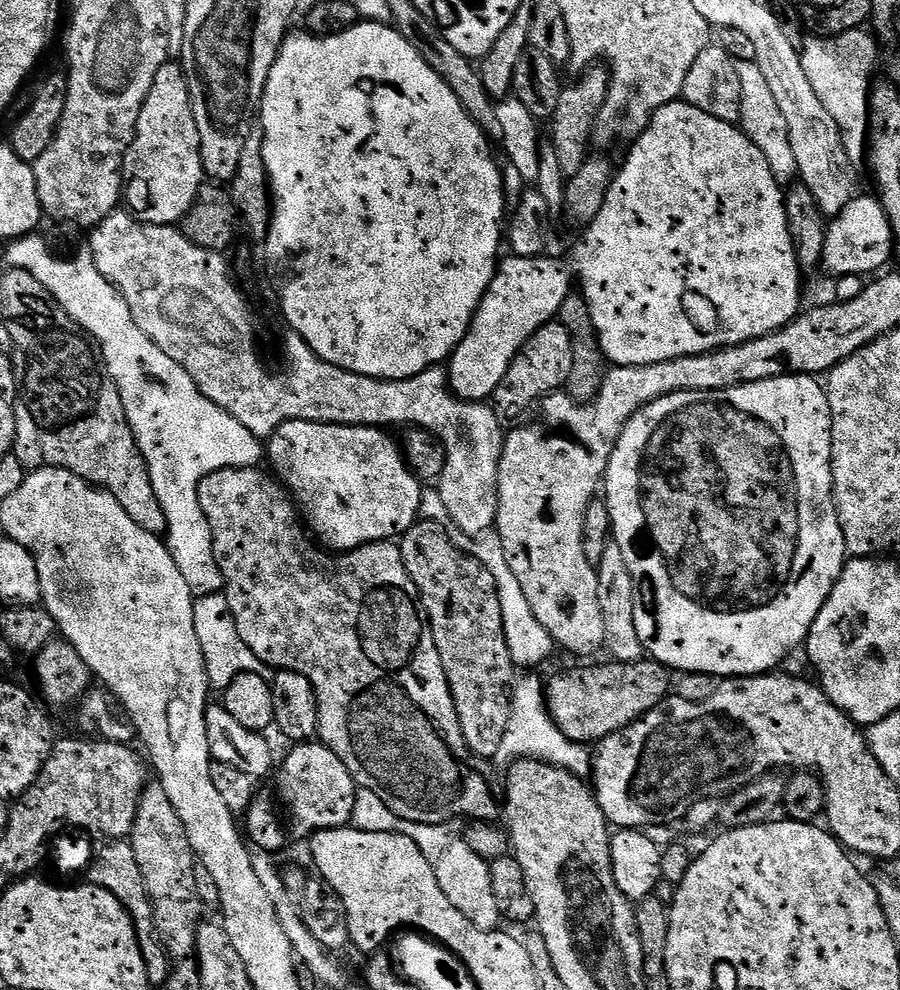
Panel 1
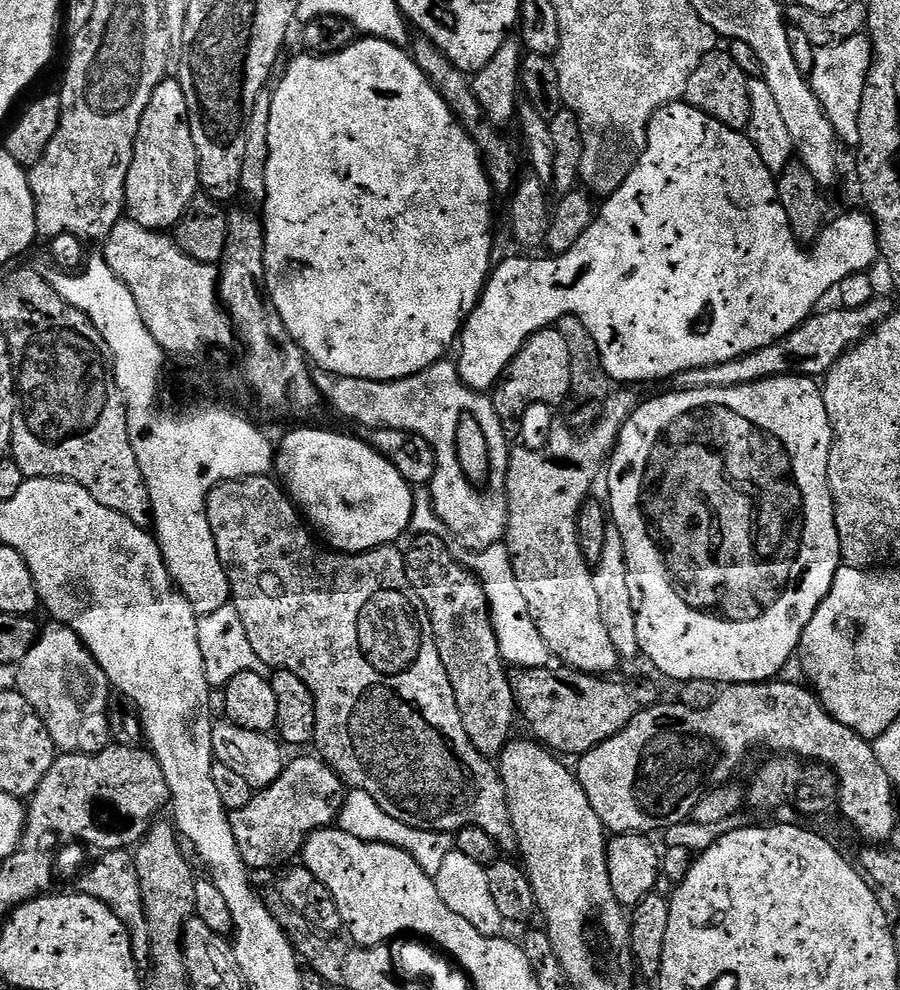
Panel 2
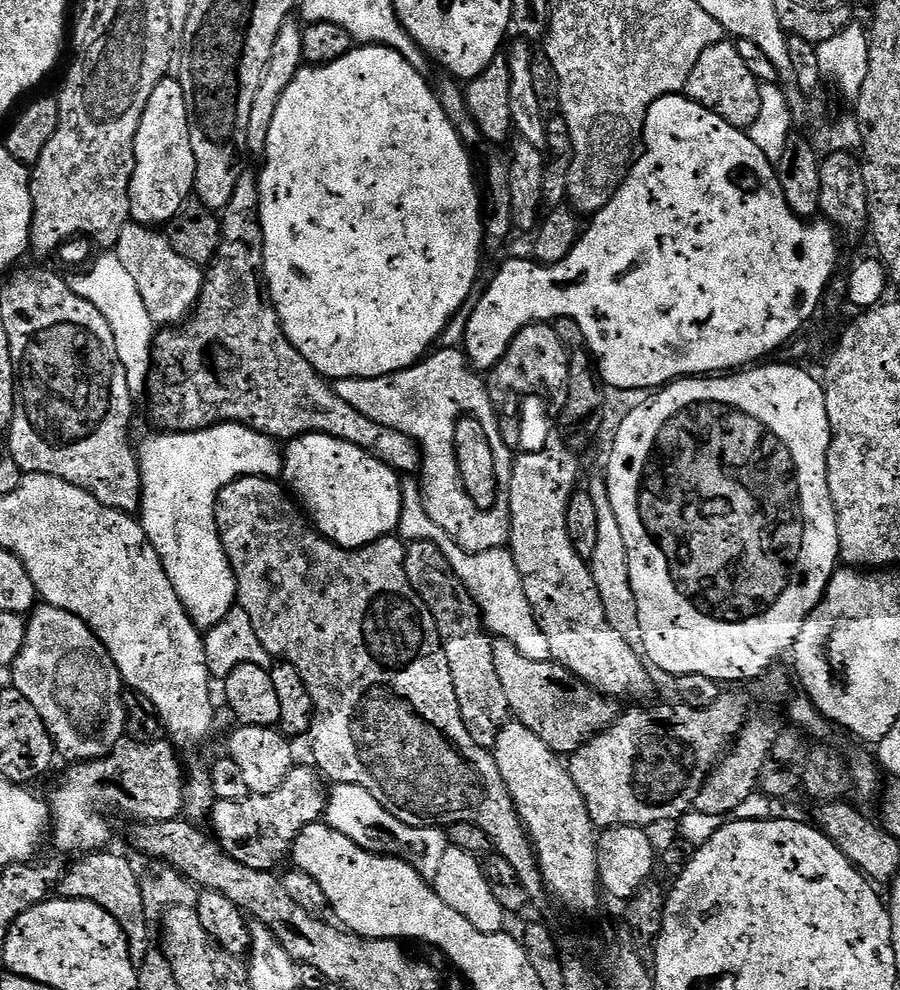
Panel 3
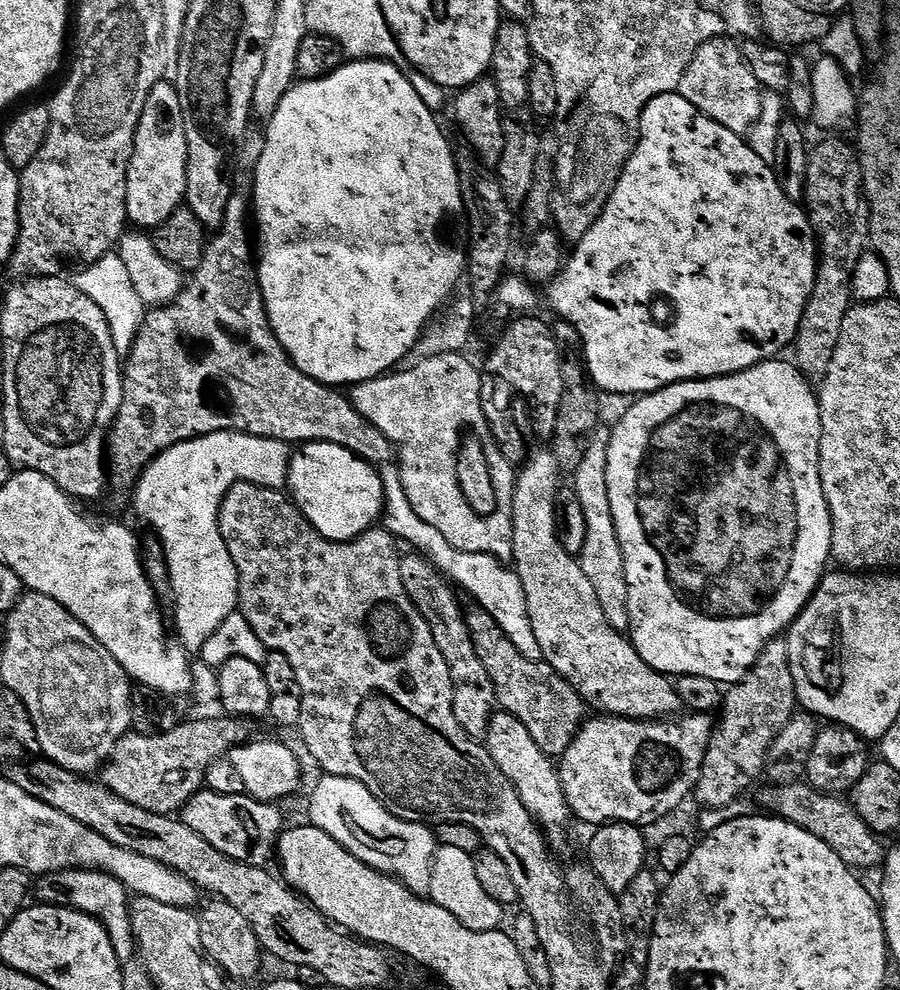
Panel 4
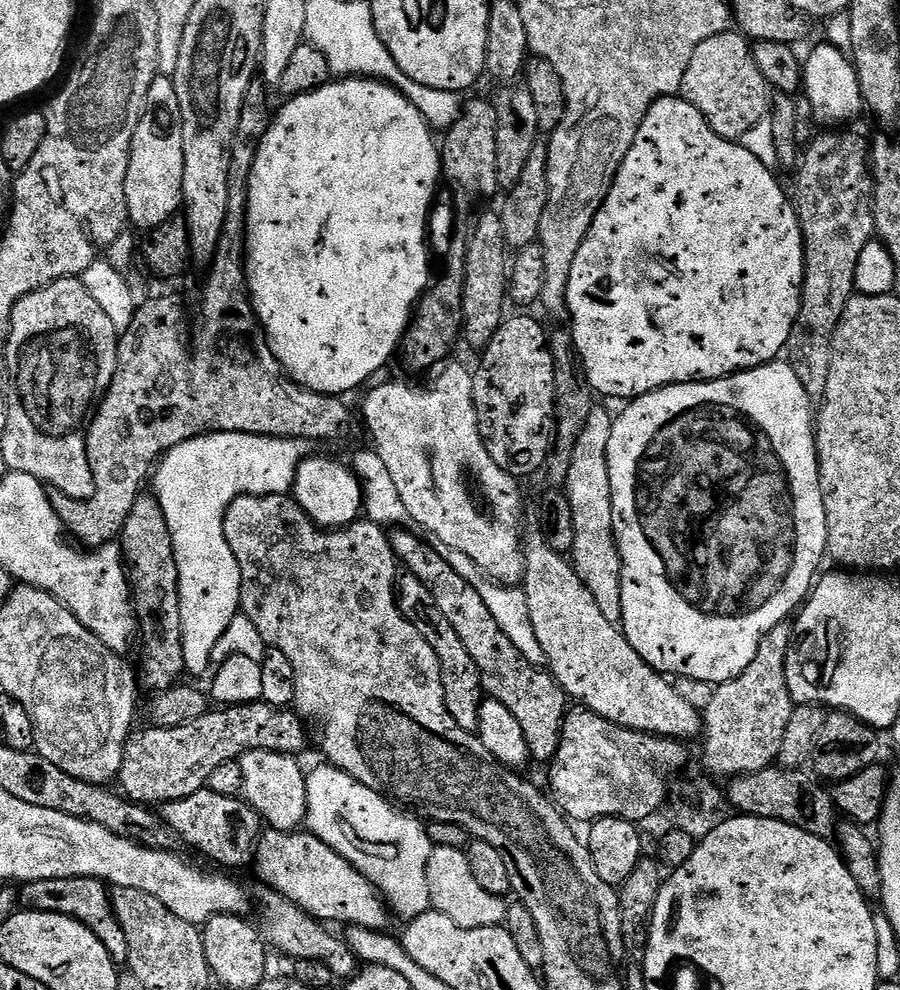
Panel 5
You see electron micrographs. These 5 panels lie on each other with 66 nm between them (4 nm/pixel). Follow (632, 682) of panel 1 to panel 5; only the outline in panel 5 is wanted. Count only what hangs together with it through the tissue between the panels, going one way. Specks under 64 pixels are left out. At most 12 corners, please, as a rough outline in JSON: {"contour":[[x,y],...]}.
{"contour":[[393,531],[397,561],[432,591],[484,679],[518,718],[529,757],[556,757],[570,711],[522,658],[482,594],[423,535]]}

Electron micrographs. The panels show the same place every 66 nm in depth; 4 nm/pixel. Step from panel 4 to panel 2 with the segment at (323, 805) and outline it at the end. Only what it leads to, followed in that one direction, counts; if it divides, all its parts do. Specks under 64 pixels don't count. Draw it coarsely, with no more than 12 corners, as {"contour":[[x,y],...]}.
{"contour":[[370,793],[345,795],[338,826],[407,849],[433,878],[451,831],[386,814]]}

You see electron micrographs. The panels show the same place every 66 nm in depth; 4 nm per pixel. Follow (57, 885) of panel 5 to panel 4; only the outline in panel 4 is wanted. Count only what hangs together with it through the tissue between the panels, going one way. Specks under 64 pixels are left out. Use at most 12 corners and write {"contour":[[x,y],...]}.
{"contour":[[72,870],[41,904],[74,909],[110,934],[121,965],[137,959],[130,893],[105,872]]}

